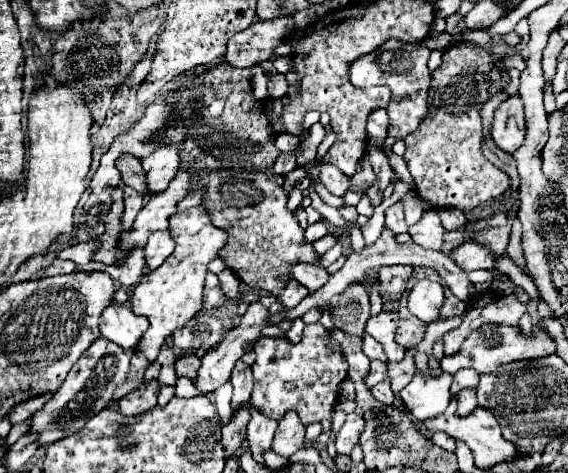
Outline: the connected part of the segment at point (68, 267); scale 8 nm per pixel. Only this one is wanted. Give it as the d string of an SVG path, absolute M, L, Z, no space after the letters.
M57 259L53 265L49 265L49 267L45 269L45 273L47 273L47 275L70 274L73 273L75 269L77 269L77 265L75 265L73 261L61 261L61 259Z

